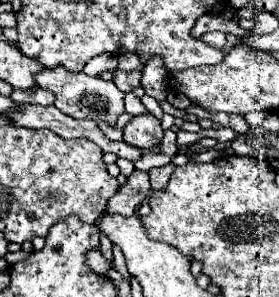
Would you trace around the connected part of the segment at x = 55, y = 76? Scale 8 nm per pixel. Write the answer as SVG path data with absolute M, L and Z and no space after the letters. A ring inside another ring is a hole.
M45 68L43 72L35 74L35 82L45 88L51 90L55 94L55 106L73 116L73 118L89 118L89 120L105 120L107 124L115 124L117 116L123 112L123 92L107 80L95 78L95 76L87 76L85 72L81 74L73 74L67 72L67 68Z

